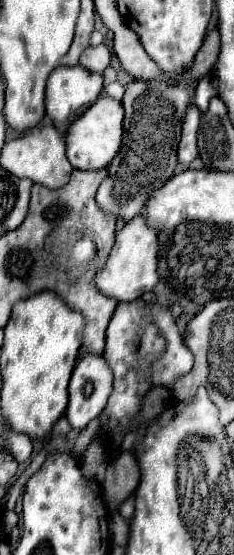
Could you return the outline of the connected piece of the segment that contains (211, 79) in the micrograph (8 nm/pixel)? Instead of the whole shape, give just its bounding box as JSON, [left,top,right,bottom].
[194,73,218,111]

